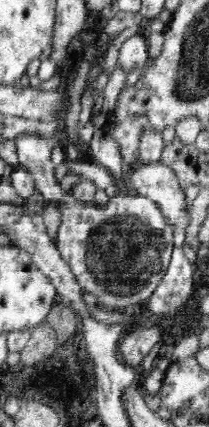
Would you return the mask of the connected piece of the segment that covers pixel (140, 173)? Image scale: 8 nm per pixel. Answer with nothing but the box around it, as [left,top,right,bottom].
[130,160,191,248]

